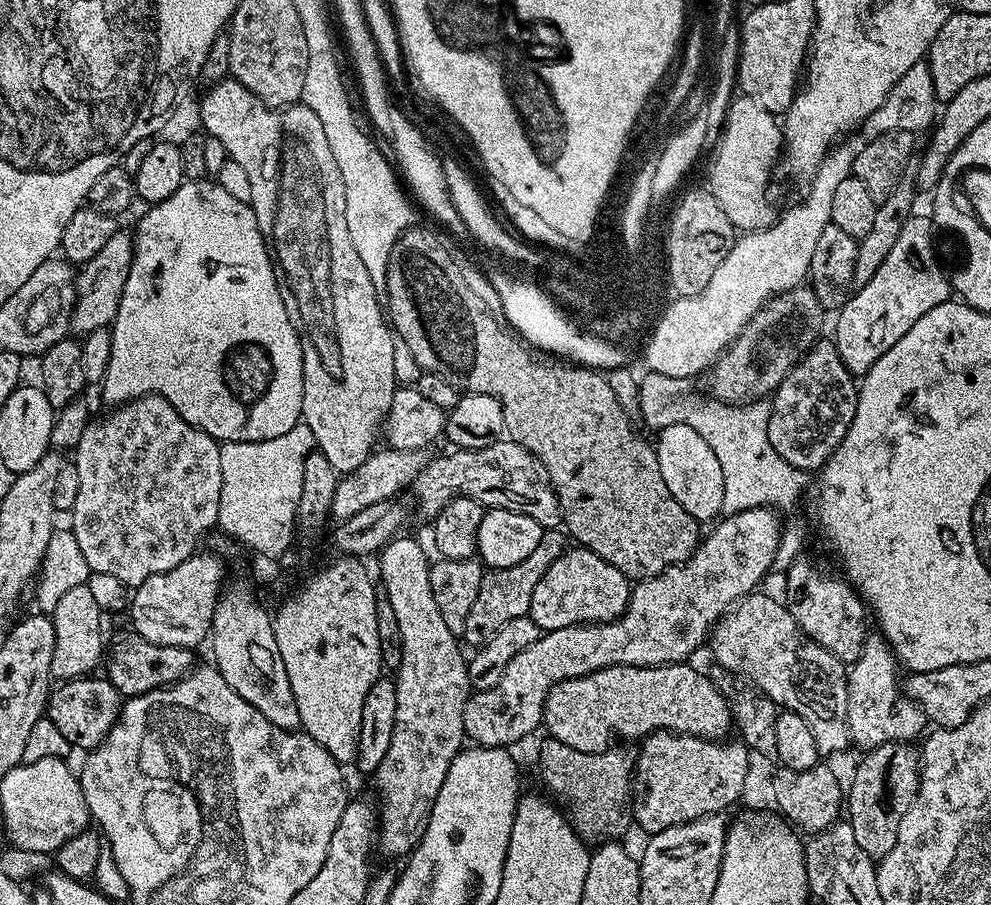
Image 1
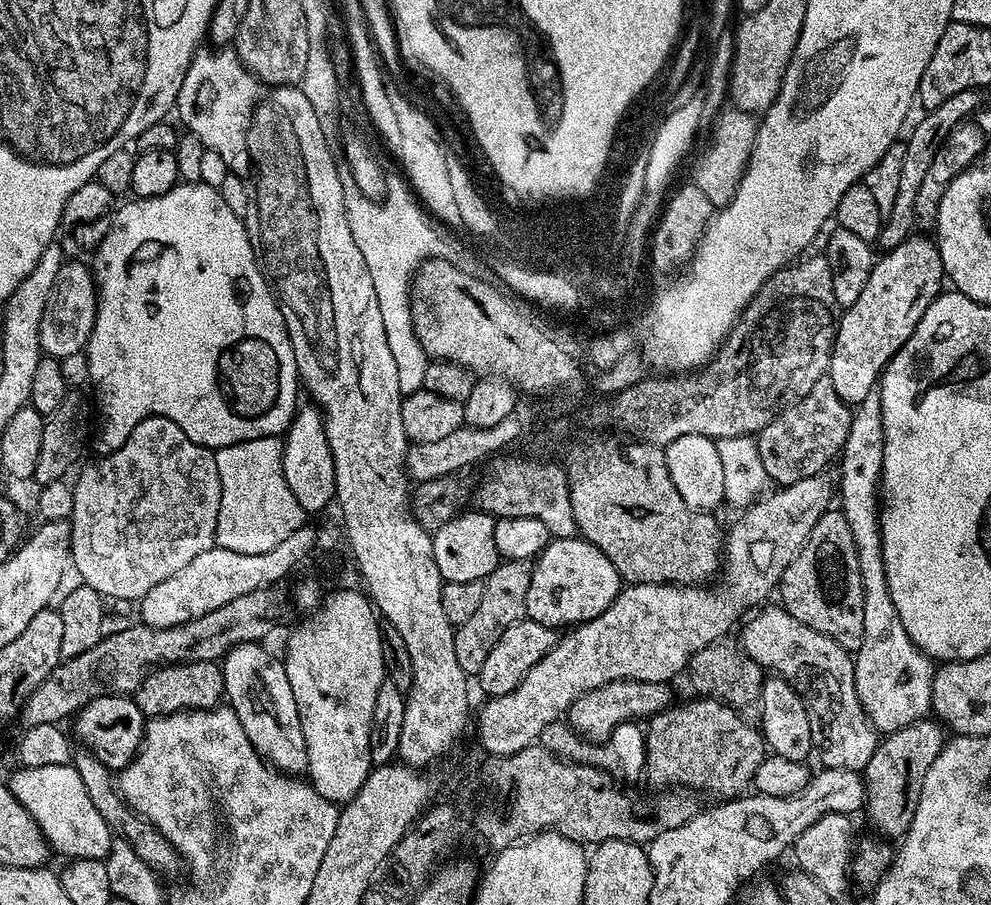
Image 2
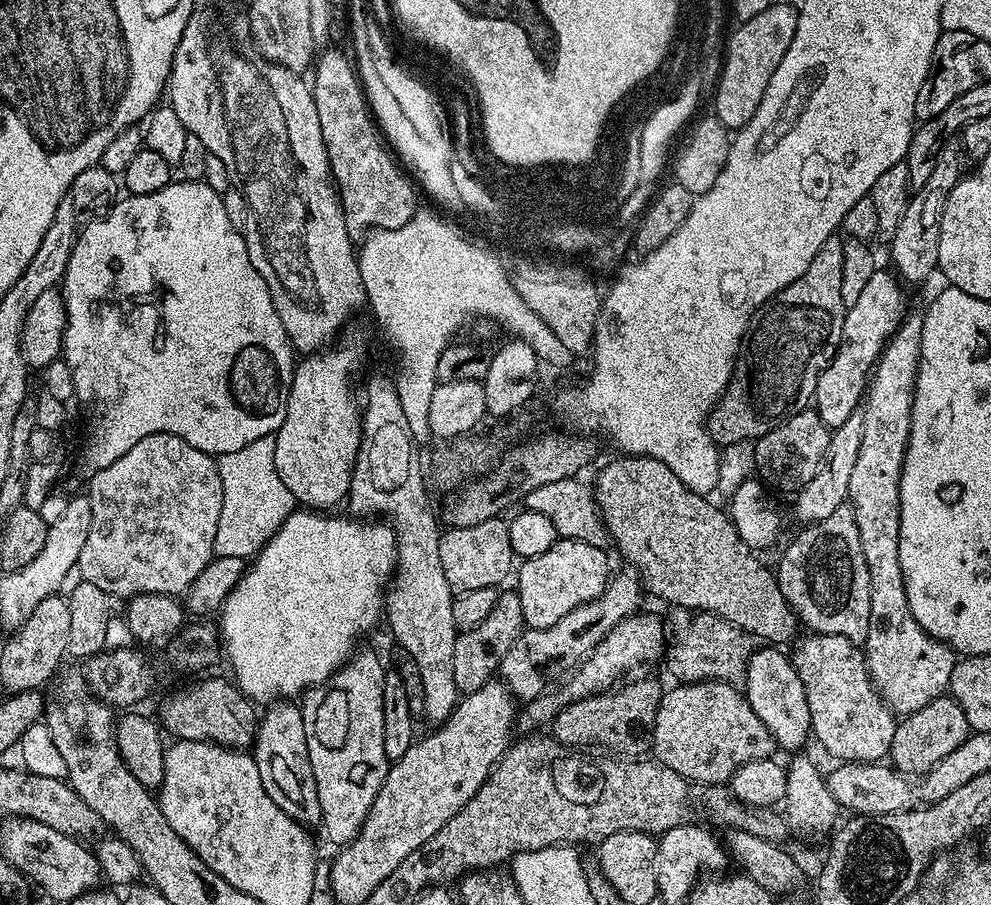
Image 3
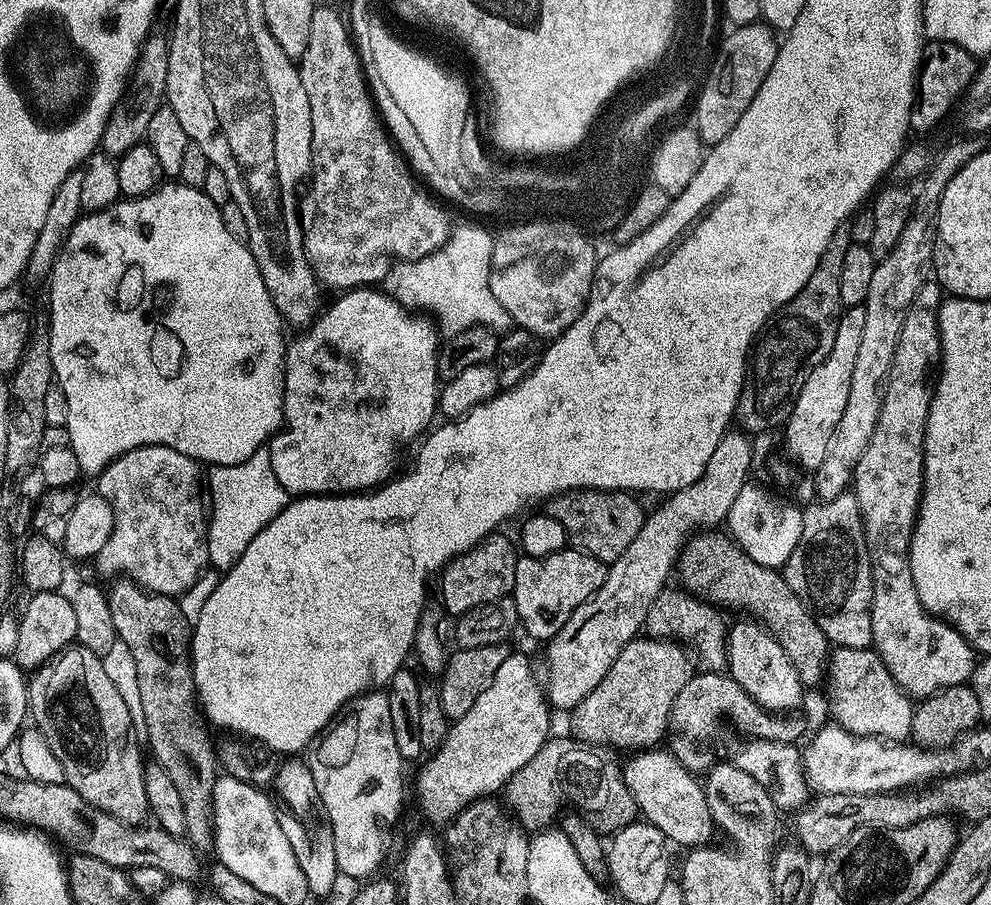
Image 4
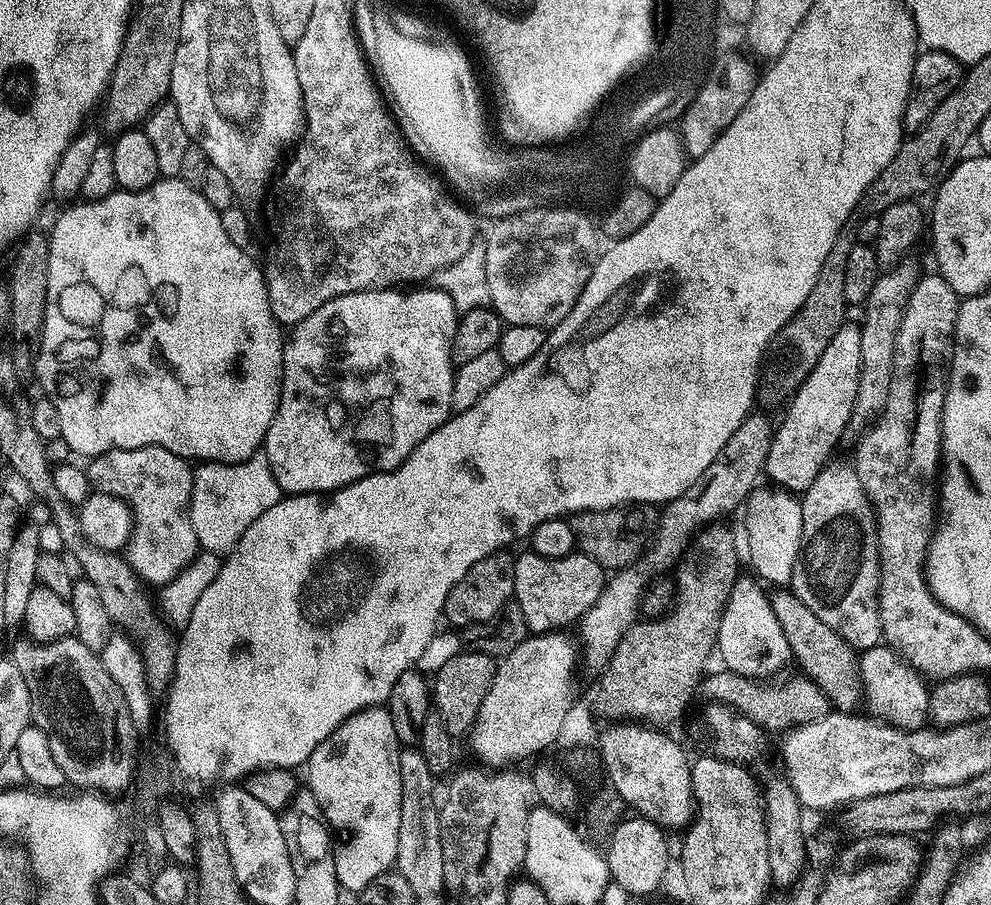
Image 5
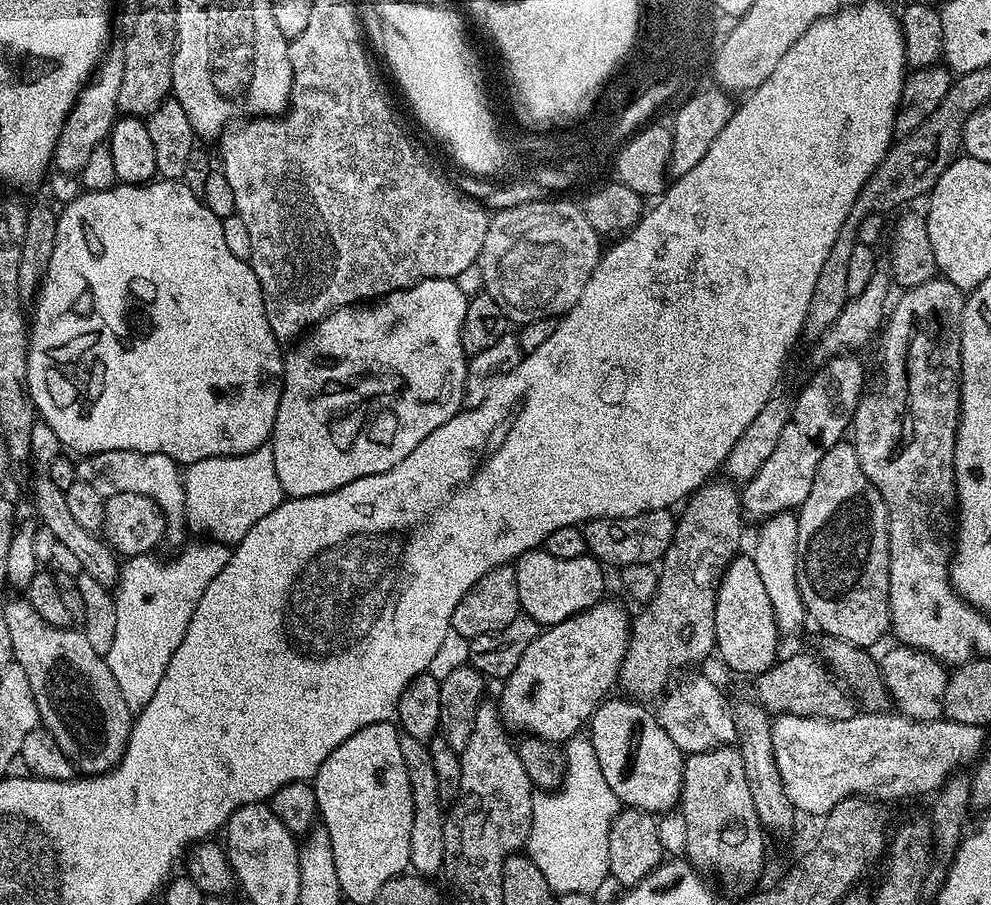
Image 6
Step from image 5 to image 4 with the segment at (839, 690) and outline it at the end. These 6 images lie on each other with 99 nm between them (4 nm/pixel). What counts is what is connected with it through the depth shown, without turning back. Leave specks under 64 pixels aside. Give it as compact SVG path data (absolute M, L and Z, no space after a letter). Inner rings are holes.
M720 530L701 531L704 532L701 536L693 535L684 544L678 557L680 584L693 596L715 605L717 609L733 608L736 612L749 612L752 615L749 617L763 624L778 646L786 650L786 658L792 660L801 684L811 686L819 680L821 683L830 656L830 645L808 611L808 605L798 594L794 594L794 590L790 590L777 569L754 562L754 558L747 556L731 535L716 531Z

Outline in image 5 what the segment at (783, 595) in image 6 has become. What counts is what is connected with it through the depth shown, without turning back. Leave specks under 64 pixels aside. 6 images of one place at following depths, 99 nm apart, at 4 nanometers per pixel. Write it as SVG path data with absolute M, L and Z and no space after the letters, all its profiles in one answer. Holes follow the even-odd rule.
M757 486L752 489L752 492L749 494L746 503L743 505L742 513L744 512L744 532L748 535L748 552L746 548L746 556L752 559L752 568L751 571L755 573L757 577L761 581L767 582L769 580L770 583L776 584L772 586L788 586L792 583L792 571L794 570L794 562L798 558L798 554L800 553L800 543L802 542L802 506L800 505L800 500L797 499L793 493L783 490L778 486L767 486L768 488L763 488L763 486Z

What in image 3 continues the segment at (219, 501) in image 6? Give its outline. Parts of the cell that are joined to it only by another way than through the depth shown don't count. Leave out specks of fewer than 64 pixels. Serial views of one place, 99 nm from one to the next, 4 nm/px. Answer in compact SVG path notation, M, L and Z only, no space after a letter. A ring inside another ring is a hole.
M275 435L258 438L242 450L219 457L222 478L222 518L218 518L218 534L214 538L217 557L238 558L247 561L255 557L265 542L297 511L295 498L282 486L274 466Z

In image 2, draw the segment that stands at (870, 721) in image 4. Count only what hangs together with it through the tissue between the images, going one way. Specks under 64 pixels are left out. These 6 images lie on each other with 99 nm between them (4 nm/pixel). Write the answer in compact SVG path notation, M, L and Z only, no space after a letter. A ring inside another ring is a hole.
M783 606L768 607L761 607L757 611L761 611L757 616L747 617L748 625L738 638L743 652L754 662L760 664L764 670L781 676L800 695L808 711L810 734L813 745L818 749L818 756L820 752L821 761L819 763L826 768L845 768L863 773L866 762L870 762L870 758L874 755L878 733L858 702L858 690L854 686L856 662L853 653L847 652L841 644L834 642L834 638L798 622L798 618L791 616Z

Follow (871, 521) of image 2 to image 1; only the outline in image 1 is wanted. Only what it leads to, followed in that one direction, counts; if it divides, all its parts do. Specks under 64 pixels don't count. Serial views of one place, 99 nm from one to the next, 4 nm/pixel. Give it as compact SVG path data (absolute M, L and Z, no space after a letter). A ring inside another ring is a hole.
M869 634L864 640L862 654L848 668L848 739L860 750L915 741L915 736L923 737L929 727L928 716L902 691L901 681L896 681L899 671L897 658L883 635Z

